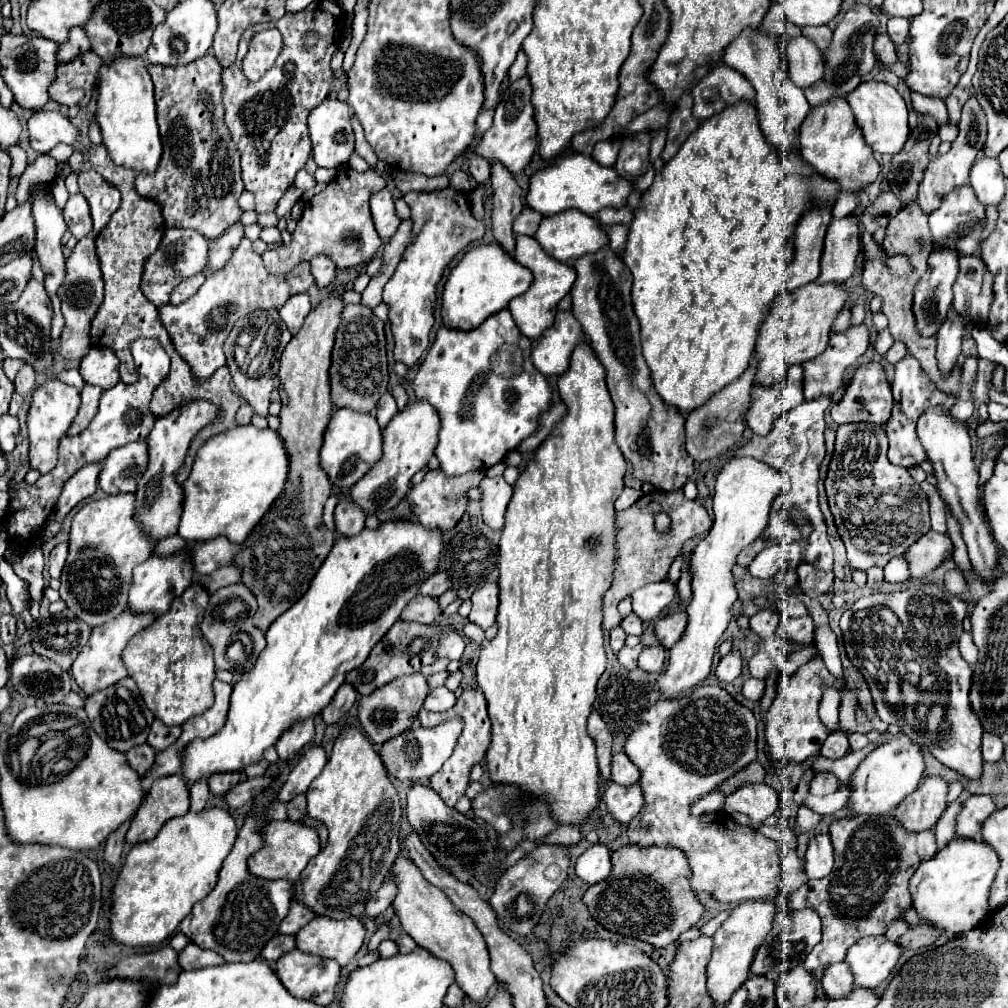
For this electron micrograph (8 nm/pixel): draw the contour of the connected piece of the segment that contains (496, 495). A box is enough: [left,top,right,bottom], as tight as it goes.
[480,478,514,530]

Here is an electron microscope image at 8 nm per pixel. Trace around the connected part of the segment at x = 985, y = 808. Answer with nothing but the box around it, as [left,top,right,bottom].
[958,794,996,838]

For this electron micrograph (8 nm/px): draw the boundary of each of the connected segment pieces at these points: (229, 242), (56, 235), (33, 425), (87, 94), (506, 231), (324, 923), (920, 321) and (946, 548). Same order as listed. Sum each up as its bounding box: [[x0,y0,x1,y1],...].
[[206,222,244,272],[32,186,66,296],[28,380,80,476],[50,52,102,106],[490,162,522,254],[296,916,366,966],[914,248,960,336],[906,534,954,576]]

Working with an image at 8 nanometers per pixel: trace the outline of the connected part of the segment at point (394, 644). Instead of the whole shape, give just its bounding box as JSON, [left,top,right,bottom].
[346,622,456,696]

